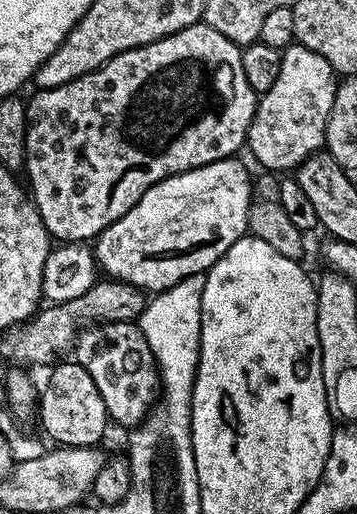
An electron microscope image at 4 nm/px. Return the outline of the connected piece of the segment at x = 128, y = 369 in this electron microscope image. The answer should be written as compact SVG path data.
M102 322L82 329L75 339L75 361L87 372L91 372L91 380L95 380L95 388L99 388L99 396L103 396L103 404L107 408L110 419L114 423L136 428L150 417L149 409L153 401L158 401L159 391L162 389L161 375L157 372L157 361L143 336L140 325L131 322Z

